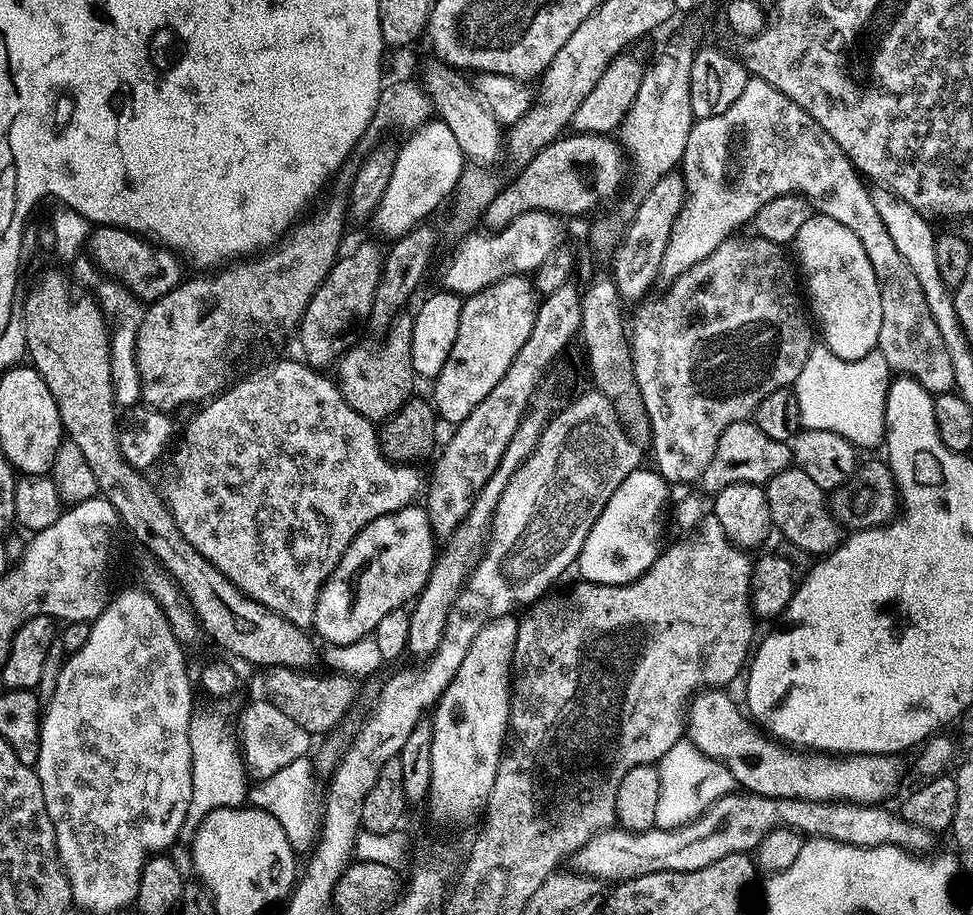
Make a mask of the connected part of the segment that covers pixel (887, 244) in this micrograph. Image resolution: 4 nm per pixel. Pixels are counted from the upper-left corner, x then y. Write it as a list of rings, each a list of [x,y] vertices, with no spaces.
[[[748,78],[744,81],[742,94],[734,98],[725,112],[714,112],[710,118],[696,120],[690,130],[690,138],[686,138],[686,150],[682,161],[685,198],[680,208],[680,217],[674,222],[672,233],[666,244],[666,254],[662,258],[660,272],[675,278],[682,275],[690,266],[694,266],[710,254],[720,243],[733,235],[742,224],[755,217],[756,212],[779,196],[801,194],[806,197],[819,215],[829,216],[842,226],[854,230],[858,234],[858,242],[862,242],[862,250],[866,250],[866,258],[870,258],[870,266],[874,266],[874,274],[878,278],[880,297],[882,298],[882,330],[878,350],[882,358],[886,358],[889,369],[893,373],[909,380],[916,380],[924,389],[933,394],[951,392],[956,387],[954,382],[954,365],[950,362],[950,353],[946,350],[946,342],[938,330],[938,322],[926,304],[926,294],[922,294],[922,286],[918,286],[918,278],[914,278],[914,270],[906,266],[906,258],[898,254],[886,226],[882,226],[882,218],[878,218],[878,210],[874,210],[872,192],[863,184],[861,173],[857,171],[847,154],[798,106],[789,96],[782,94],[770,82]]]

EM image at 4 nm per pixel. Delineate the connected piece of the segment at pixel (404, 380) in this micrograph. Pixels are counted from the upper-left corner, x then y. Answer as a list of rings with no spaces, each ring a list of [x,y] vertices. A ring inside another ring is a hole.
[[[408,314],[397,316],[388,327],[386,335],[377,348],[353,346],[340,357],[338,369],[338,387],[346,402],[358,414],[373,422],[390,419],[408,400],[413,399],[412,383],[418,380],[414,363],[414,345],[416,342],[417,321]]]

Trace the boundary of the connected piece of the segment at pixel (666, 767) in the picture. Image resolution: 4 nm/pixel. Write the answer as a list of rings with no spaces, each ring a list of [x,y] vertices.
[[[691,742],[670,746],[670,750],[666,750],[658,762],[658,771],[658,828],[681,828],[696,820],[715,800],[733,795],[733,789],[737,787],[736,777],[728,775],[728,769],[721,760],[708,756]]]

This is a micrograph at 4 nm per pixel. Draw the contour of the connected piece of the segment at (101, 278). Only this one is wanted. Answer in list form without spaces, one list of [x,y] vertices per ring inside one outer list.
[[[77,258],[71,261],[70,276],[81,284],[81,289],[91,290],[94,299],[104,313],[104,319],[110,322],[110,343],[112,345],[112,386],[114,400],[121,409],[132,407],[140,400],[140,375],[136,366],[136,335],[138,326],[144,317],[145,305],[121,286],[117,280],[109,280],[91,260]]]

